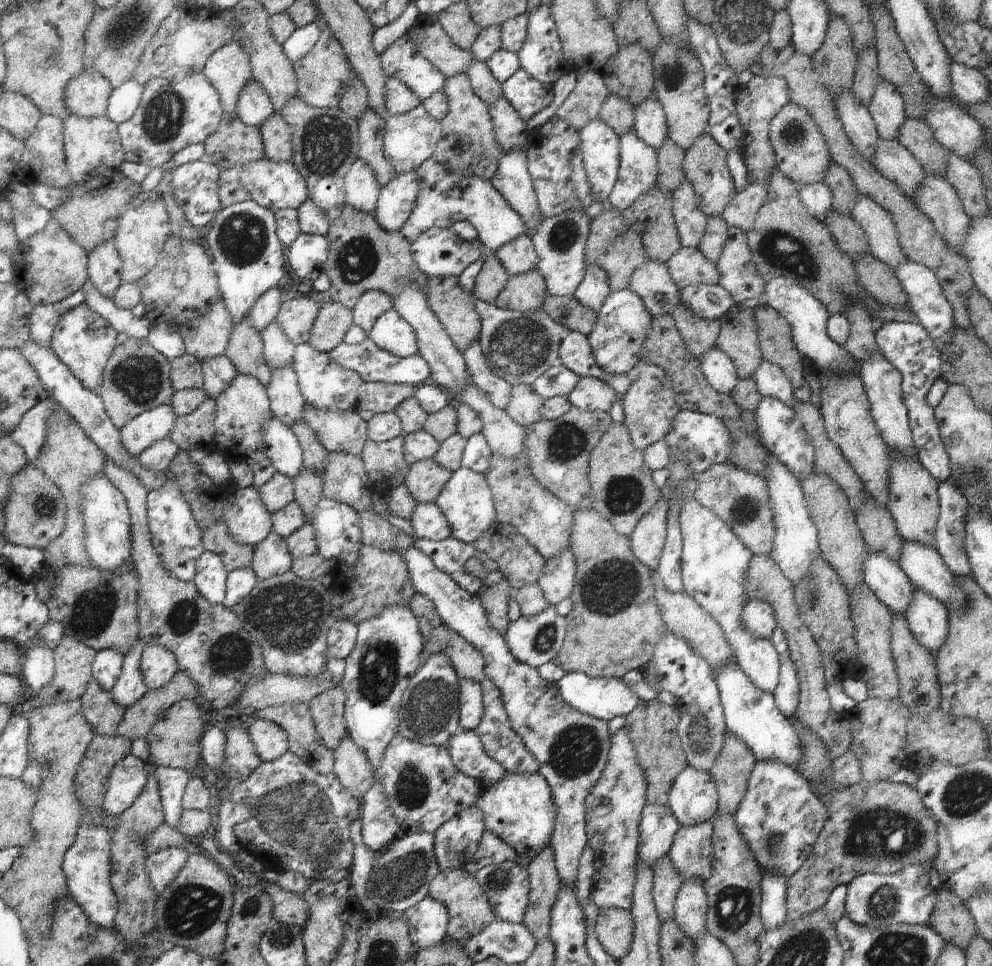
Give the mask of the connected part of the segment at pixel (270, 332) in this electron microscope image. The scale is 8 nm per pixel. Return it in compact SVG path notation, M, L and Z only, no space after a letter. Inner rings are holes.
M275 320L260 334L263 340L264 358L271 370L292 367L297 345L284 334Z

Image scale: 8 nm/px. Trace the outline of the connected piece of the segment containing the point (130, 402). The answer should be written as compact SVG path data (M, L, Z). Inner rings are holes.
M126 339L123 344L117 344L114 352L110 355L103 370L101 386L98 388L98 395L102 399L106 414L112 424L121 429L133 418L143 412L152 410L160 405L168 405L173 398L175 390L170 380L170 360L160 354L146 339Z

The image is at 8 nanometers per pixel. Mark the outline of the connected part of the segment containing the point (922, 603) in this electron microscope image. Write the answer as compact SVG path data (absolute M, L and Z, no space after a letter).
M915 588L906 618L916 642L935 655L949 635L947 608L931 594Z

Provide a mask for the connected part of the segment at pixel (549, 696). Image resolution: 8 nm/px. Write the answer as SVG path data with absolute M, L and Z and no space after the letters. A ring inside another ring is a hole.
M414 546L410 547L402 555L402 558L406 561L415 592L428 597L434 603L436 612L443 620L443 624L455 630L460 636L463 636L484 657L485 675L494 683L496 688L499 688L502 702L509 716L511 729L520 735L526 748L534 755L539 764L538 773L545 778L545 781L551 788L553 803L557 808L557 818L555 819L550 845L553 848L555 865L561 886L574 887L578 874L579 858L588 844L585 829L585 800L607 766L611 747L612 735L610 735L608 730L608 722L582 714L575 708L572 708L560 696L560 691L554 681L542 679L537 669L516 660L510 654L504 637L488 624L485 610L478 595L473 595L460 588L451 576L434 566L430 558L422 554Z

